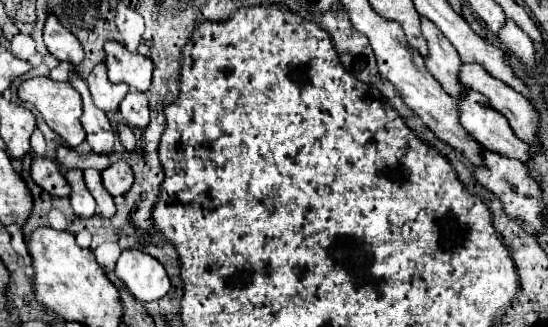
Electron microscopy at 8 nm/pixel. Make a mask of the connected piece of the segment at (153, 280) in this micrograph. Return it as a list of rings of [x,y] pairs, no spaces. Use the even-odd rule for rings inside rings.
[[[124,250],[116,262],[116,276],[126,284],[126,290],[142,304],[154,302],[168,294],[170,278],[164,266],[140,252],[140,250]]]

